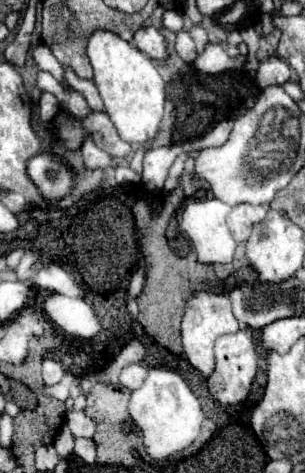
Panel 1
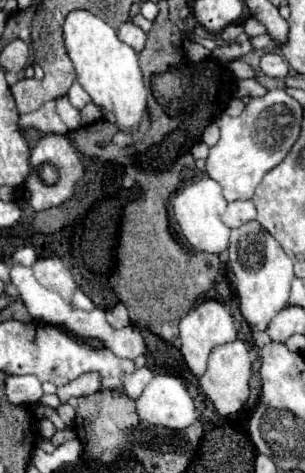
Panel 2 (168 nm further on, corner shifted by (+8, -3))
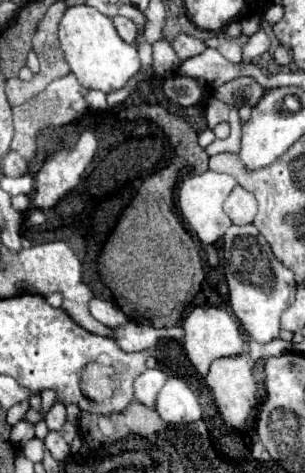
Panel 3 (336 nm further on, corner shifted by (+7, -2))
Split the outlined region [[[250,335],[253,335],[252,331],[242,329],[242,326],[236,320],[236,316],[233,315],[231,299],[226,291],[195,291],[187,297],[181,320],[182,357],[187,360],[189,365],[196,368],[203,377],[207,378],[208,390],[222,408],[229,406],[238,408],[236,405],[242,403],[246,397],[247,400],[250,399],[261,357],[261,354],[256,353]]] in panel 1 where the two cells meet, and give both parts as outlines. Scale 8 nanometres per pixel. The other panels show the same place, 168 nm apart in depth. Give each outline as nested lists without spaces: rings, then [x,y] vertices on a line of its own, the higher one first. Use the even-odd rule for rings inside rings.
[[[195,291],[186,299],[181,320],[182,357],[203,377],[210,377],[215,369],[215,356],[213,354],[215,342],[221,335],[236,333],[241,329],[242,326],[238,324],[236,316],[233,315],[231,299],[226,291]]]
[[[247,329],[238,330],[236,333],[221,335],[215,342],[213,354],[215,356],[215,369],[210,377],[207,377],[207,387],[222,408],[229,406],[238,408],[236,405],[244,399],[250,399],[253,382],[259,369],[261,354],[256,353],[252,343],[252,331]]]

